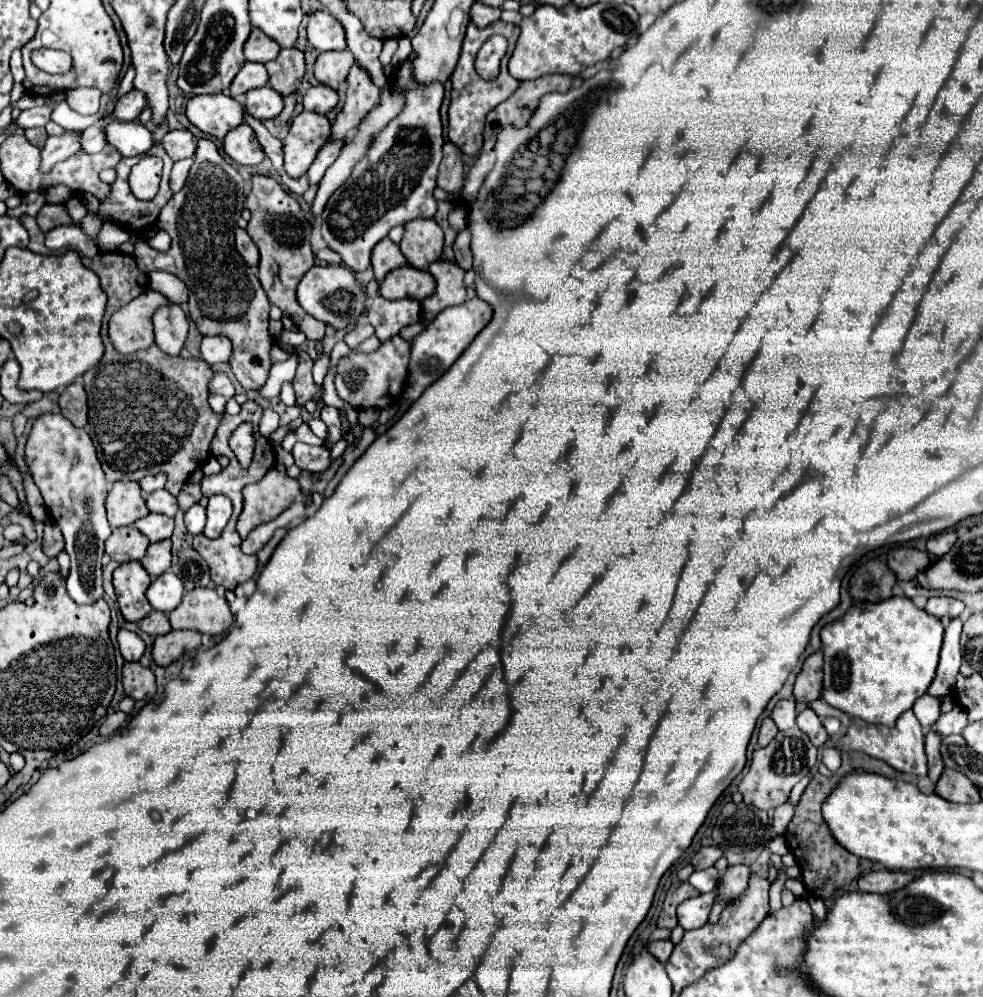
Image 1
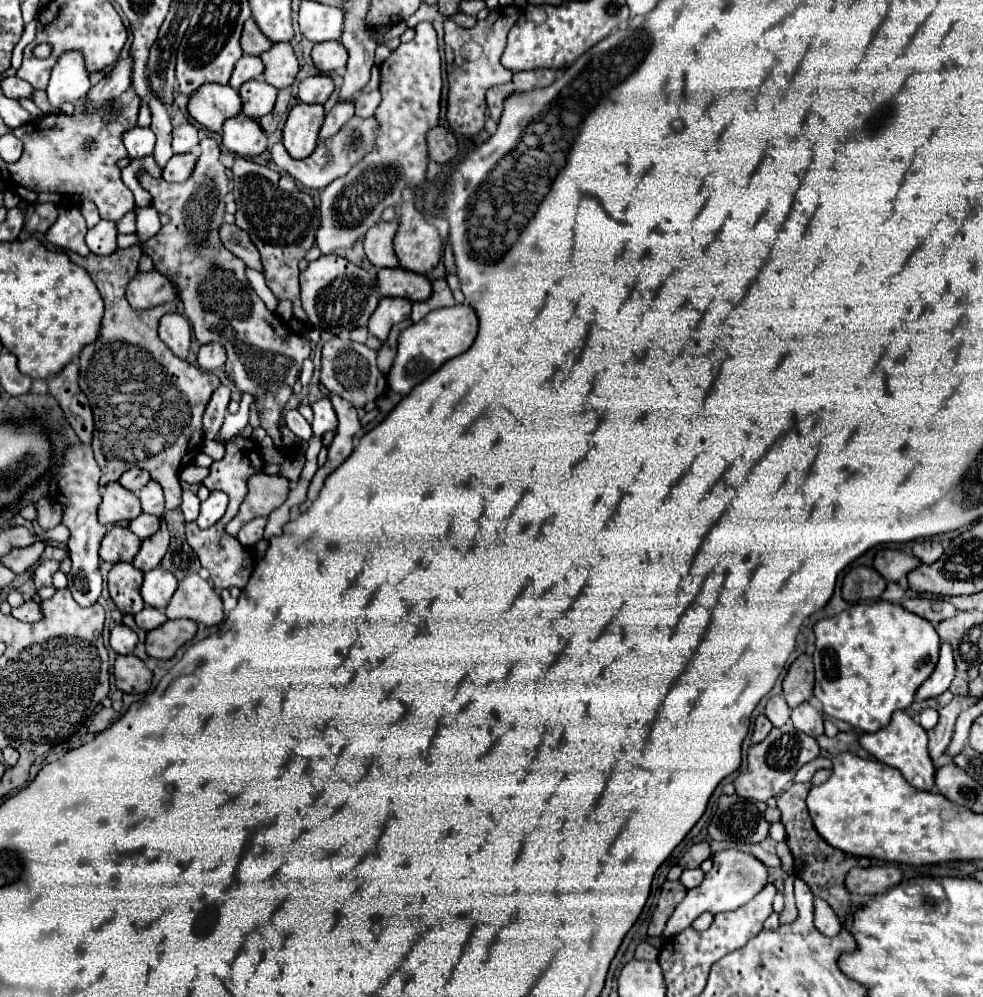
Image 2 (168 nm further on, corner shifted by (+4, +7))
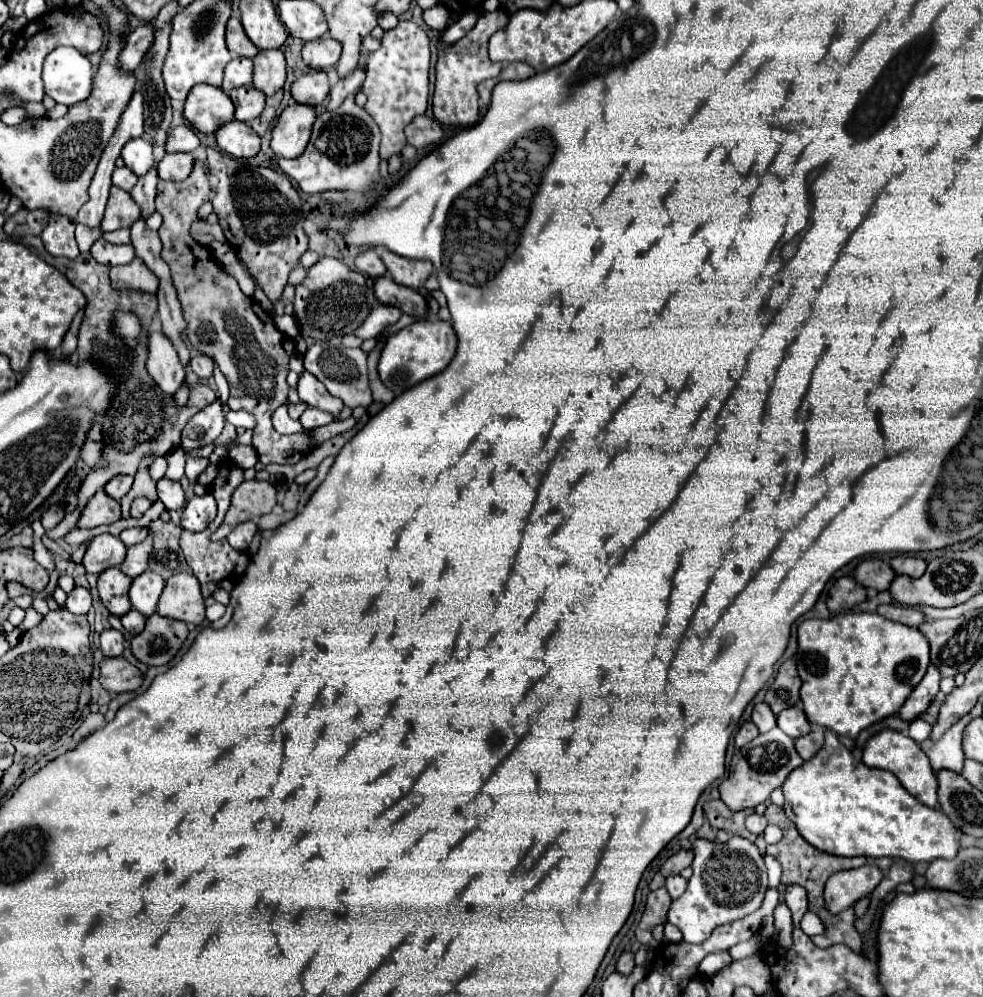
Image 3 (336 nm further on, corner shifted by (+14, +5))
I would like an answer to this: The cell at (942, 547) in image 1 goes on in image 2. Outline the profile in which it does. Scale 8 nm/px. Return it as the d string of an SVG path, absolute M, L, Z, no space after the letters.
M918 539L912 545L914 557L918 557L922 563L938 561L938 557L942 555L942 551L944 551L942 543L940 541L934 541L934 539Z

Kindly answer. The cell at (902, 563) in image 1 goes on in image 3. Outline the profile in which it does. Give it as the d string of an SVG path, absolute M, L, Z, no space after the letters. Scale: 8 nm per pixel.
M866 559L854 569L854 579L876 591L886 591L894 579L894 571L882 559Z

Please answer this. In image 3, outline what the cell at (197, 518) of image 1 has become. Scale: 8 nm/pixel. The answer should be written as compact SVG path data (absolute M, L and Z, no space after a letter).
M162 477L158 481L158 499L166 505L166 509L182 509L186 505L182 485L178 481L170 481Z

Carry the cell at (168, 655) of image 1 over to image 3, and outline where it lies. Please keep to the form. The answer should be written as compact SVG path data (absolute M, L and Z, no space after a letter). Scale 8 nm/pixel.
M158 613L146 619L146 627L138 637L132 637L132 653L144 665L166 665L180 651L188 637L188 625L160 617Z

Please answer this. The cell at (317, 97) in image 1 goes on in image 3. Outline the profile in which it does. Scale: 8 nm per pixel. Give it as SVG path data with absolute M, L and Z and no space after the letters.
M324 71L306 73L292 83L292 97L298 103L306 103L314 107L326 99L328 91L330 91L330 85L328 85L328 75Z

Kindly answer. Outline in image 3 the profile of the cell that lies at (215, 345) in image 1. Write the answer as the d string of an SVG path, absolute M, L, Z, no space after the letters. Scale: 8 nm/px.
M198 355L198 357L194 357L194 359L190 361L190 367L192 367L192 371L194 371L198 377L208 379L208 377L212 377L214 363L212 363L212 359L206 357L206 355Z

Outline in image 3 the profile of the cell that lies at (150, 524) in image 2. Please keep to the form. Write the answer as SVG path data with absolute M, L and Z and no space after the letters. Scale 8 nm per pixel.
M126 529L126 531L120 533L120 539L126 547L130 547L130 545L136 545L136 543L144 541L146 535L148 535L148 529Z

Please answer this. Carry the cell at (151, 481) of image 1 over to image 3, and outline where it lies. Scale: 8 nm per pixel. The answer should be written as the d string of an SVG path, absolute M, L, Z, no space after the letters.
M116 475L116 477L112 477L112 479L106 483L104 491L106 491L106 495L110 495L112 499L120 501L120 499L130 491L132 481L134 481L134 477L130 477L130 475Z

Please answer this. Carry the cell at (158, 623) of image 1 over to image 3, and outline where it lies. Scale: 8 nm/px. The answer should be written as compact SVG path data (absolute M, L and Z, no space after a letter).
M134 609L122 617L122 625L130 635L138 635L144 629L144 623L146 623L146 617Z

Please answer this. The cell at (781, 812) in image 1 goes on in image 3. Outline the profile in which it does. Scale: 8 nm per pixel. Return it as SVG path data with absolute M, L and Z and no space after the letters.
M752 813L748 819L746 819L746 829L760 835L764 829L766 829L766 817L764 815L758 815L758 813Z

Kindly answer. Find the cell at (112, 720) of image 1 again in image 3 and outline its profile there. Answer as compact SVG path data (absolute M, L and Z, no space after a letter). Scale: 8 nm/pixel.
M90 713L90 715L84 719L84 723L80 725L80 729L78 729L80 739L88 737L88 735L90 735L90 733L94 733L96 729L100 729L102 725L104 725L104 717L102 717L100 713Z

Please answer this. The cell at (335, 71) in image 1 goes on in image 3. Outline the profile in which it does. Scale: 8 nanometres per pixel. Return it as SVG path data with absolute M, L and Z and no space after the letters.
M324 35L320 39L304 43L302 59L306 65L310 65L314 69L326 69L326 67L334 67L338 63L340 51L342 51L342 43Z

